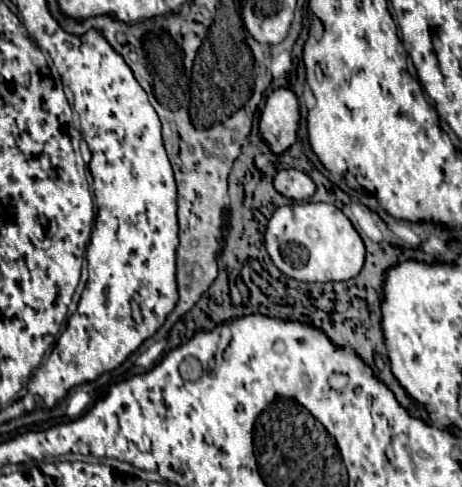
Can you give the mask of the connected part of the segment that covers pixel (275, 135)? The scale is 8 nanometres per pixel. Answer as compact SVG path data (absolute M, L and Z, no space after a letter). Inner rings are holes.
M278 88L266 98L260 114L260 136L274 154L286 152L298 138L300 106L290 88Z

